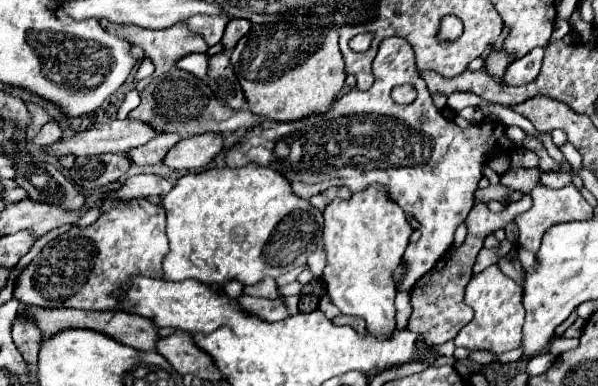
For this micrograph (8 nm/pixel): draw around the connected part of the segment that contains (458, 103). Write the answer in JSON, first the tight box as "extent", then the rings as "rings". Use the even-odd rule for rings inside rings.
{"extent":[448,93,488,111],"rings":[[[452,93],[452,95],[448,95],[448,107],[450,107],[450,109],[462,111],[462,109],[468,107],[468,105],[484,107],[484,105],[488,105],[488,101],[480,99],[480,97],[474,95],[474,93]]]}

